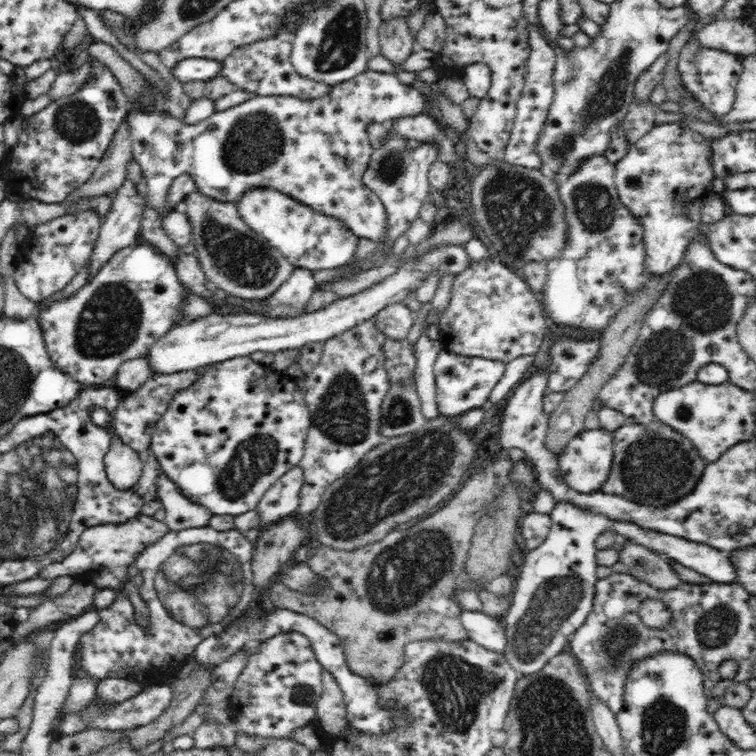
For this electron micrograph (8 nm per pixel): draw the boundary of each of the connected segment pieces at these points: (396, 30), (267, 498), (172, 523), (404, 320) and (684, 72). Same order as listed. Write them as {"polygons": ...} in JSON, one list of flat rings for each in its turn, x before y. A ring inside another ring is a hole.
{"polygons":[[[404,17,384,20,379,27,381,54,392,64,393,71,400,70,402,64,412,54,415,36,410,34,410,28]],[[299,466,288,470,274,487,270,488,260,499,257,528,263,524,272,524,288,517,299,506,299,495,303,485,303,472]],[[165,475,157,479,157,494,165,511,166,526,170,531,206,527,213,515,206,507,184,497,178,486]],[[394,303,375,316,376,329,386,340,404,340,413,326,412,312,402,303]],[[690,36,680,50,677,69,686,90,692,92,694,98,697,98,706,110,709,110,716,118,720,118,728,114,735,103,735,92,739,76,743,71,741,62,740,56,710,48,701,44,698,38]]]}

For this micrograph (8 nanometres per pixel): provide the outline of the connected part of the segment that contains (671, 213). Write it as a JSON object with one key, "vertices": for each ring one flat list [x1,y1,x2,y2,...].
{"vertices":[[662,124,647,132,636,144,629,146,628,153,615,164,614,182,620,202,640,220,644,242,644,271,648,275,662,276,674,270,681,262,685,250,692,242,694,235,702,227,700,221,705,197,712,192,712,181,715,177,711,158,714,149,711,142,700,133,678,126]]}

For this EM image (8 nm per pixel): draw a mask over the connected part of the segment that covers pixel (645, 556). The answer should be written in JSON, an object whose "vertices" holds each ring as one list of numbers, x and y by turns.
{"vertices":[[632,541,624,544,624,549,619,553,619,561,626,565,632,577,648,583,658,591,671,591,686,583,664,556]]}

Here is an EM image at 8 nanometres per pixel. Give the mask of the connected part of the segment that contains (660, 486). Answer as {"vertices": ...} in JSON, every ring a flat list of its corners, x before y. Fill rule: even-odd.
{"vertices":[[656,419,647,427,642,425,625,424,613,432,613,465,611,473,602,488,602,493,627,497,628,500,638,504,664,506,680,500,682,496,690,495,690,492,701,480,706,461,698,456,692,443,678,432,670,431,670,428,658,422]]}

